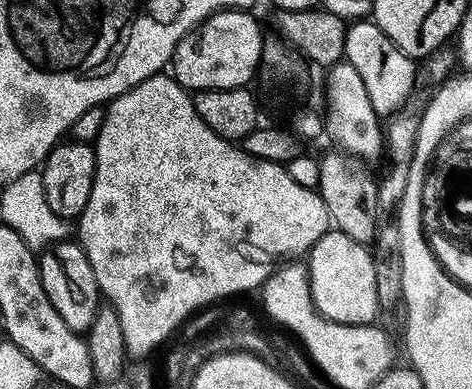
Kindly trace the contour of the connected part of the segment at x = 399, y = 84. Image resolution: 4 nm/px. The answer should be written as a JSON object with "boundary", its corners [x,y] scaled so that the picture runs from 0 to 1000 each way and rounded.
{"boundary":[[[790,54],[746,57],[735,72],[731,105],[731,152],[756,177],[773,208],[775,237],[788,262],[790,280],[805,301],[826,301],[852,288],[862,252],[879,234],[879,183],[883,193],[881,154],[869,152],[824,95],[816,95],[801,64]]]}

